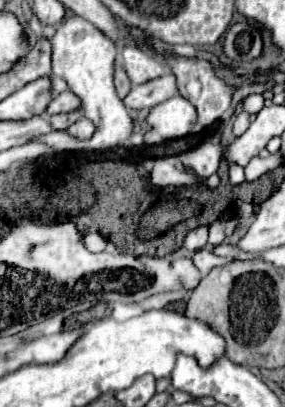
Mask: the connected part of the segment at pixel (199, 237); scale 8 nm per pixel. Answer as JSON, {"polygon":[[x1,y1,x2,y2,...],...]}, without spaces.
{"polygon":[[202,225,202,227,196,227,192,229,186,239,184,239,184,249,190,251,190,253,196,253,200,249,204,249,208,245,208,225]]}

